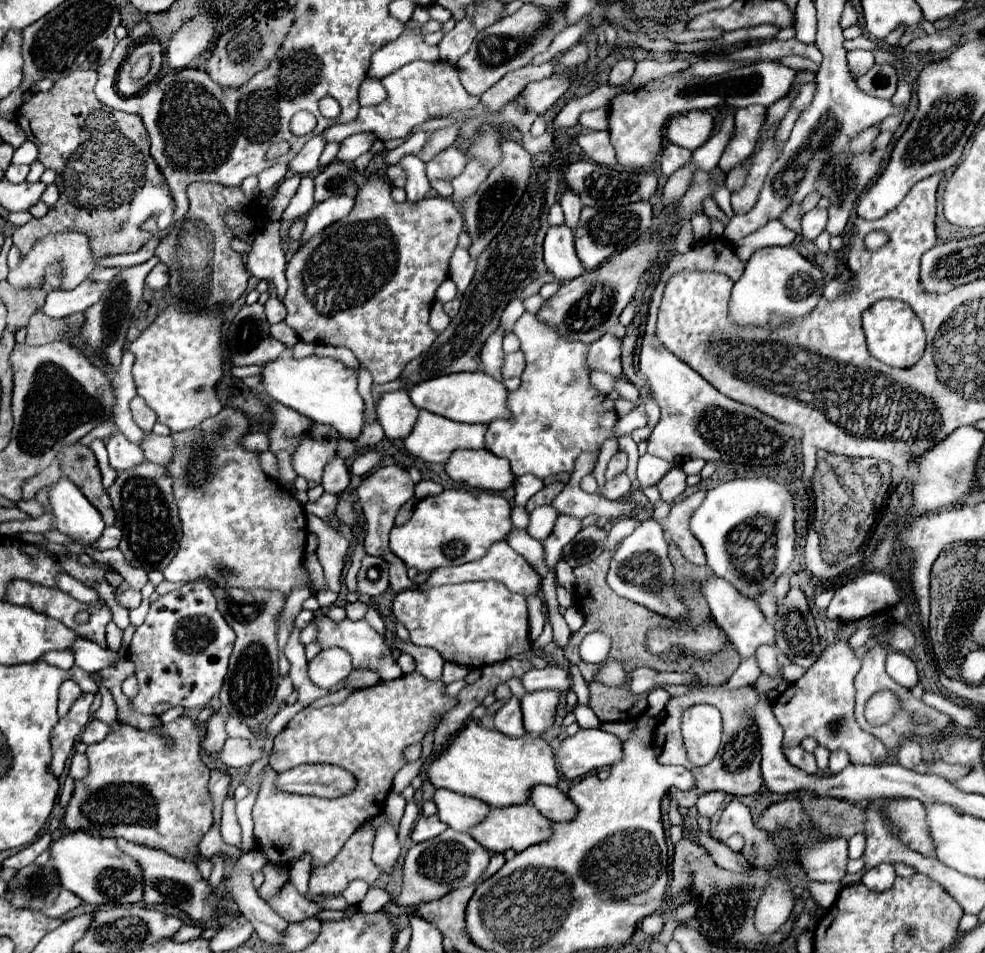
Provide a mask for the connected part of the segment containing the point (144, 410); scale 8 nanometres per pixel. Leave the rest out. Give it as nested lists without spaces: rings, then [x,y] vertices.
[[[135,396],[131,400],[131,412],[133,412],[133,420],[137,422],[137,426],[143,432],[151,432],[153,424],[157,422],[157,414],[145,404],[145,400],[141,396]]]

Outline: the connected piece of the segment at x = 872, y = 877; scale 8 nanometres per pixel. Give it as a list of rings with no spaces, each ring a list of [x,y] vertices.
[[[887,864],[875,866],[863,876],[863,884],[869,890],[887,890],[887,888],[891,888],[893,880],[895,880],[895,870],[893,870],[893,866],[887,866]]]

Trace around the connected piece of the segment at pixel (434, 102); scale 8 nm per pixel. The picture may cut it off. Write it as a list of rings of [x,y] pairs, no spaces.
[[[409,62],[397,72],[385,76],[381,84],[387,88],[387,100],[373,108],[361,108],[357,118],[347,124],[335,124],[323,132],[327,142],[341,142],[351,134],[357,132],[375,132],[379,138],[395,138],[405,136],[413,126],[429,120],[429,118],[443,118],[453,110],[467,110],[473,108],[479,98],[467,94],[459,84],[457,68],[447,62]]]

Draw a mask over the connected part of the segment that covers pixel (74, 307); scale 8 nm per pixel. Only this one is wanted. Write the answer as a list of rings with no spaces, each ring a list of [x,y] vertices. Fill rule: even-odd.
[[[85,280],[75,290],[55,290],[47,294],[47,300],[41,312],[49,318],[65,318],[69,314],[85,312],[87,306],[95,304],[101,296],[101,284],[93,280]]]

